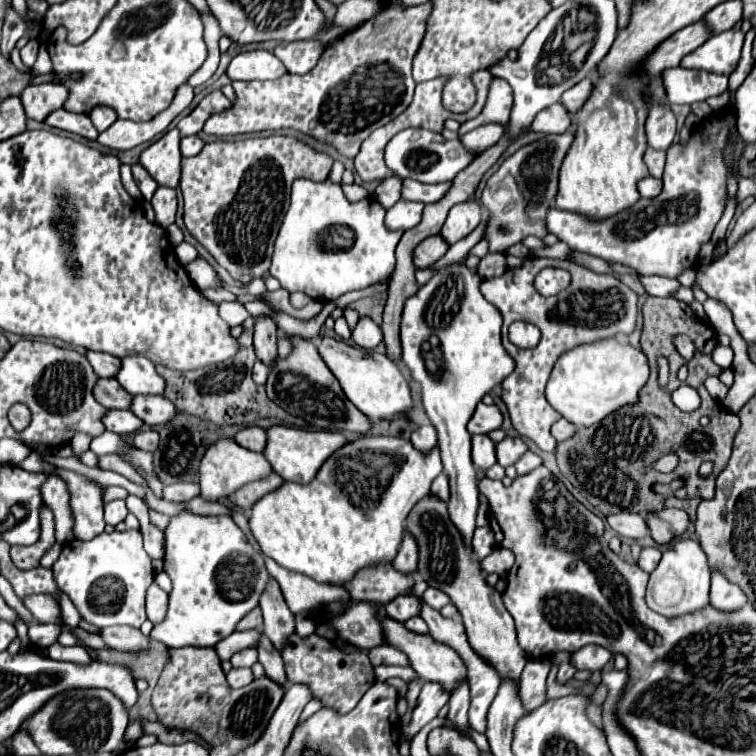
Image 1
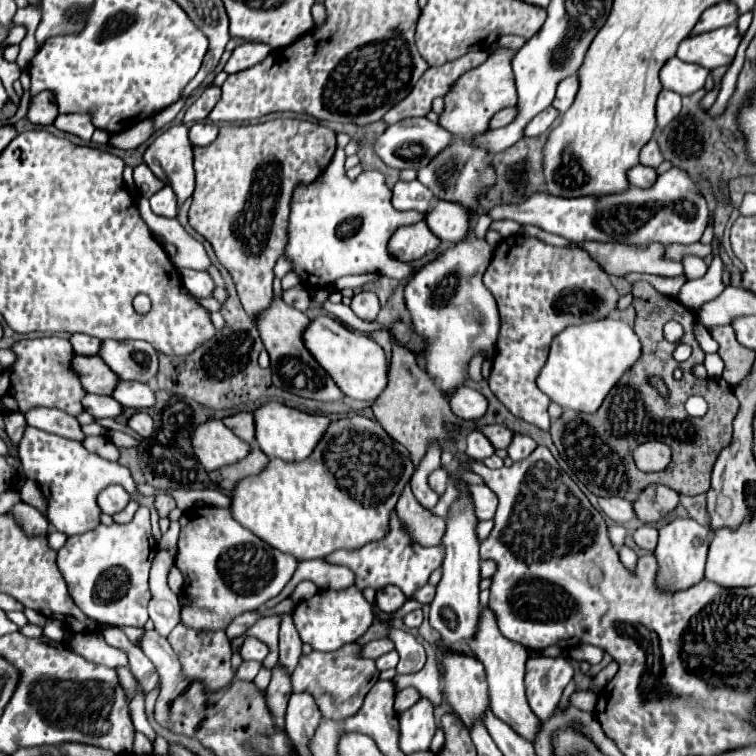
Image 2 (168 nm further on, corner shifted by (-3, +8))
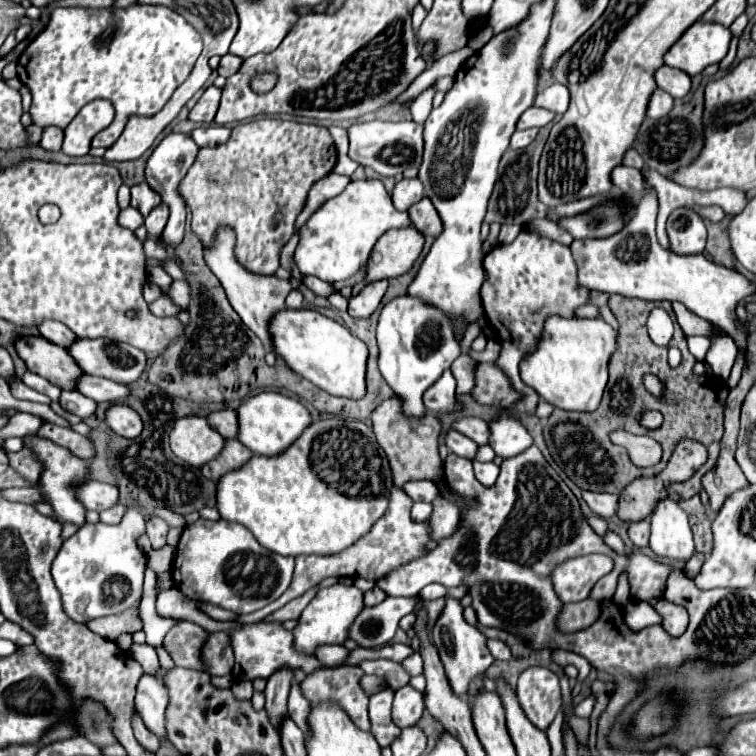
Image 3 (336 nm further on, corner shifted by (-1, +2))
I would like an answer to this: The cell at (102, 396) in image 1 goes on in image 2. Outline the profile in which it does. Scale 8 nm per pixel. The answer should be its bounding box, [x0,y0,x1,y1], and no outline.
[71,354,119,396]

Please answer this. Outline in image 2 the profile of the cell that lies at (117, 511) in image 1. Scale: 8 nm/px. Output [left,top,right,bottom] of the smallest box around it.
[97,484,131,514]

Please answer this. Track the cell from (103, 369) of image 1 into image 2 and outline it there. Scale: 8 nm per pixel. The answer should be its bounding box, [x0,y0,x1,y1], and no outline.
[69,334,101,354]

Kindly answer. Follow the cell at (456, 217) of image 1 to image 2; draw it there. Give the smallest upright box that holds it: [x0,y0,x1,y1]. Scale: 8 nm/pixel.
[425,200,469,242]

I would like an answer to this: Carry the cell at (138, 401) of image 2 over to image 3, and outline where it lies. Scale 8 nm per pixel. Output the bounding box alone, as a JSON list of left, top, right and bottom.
[77,376,131,404]

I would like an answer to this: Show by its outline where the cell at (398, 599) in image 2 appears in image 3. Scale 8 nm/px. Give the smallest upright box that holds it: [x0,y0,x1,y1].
[365,588,387,606]

